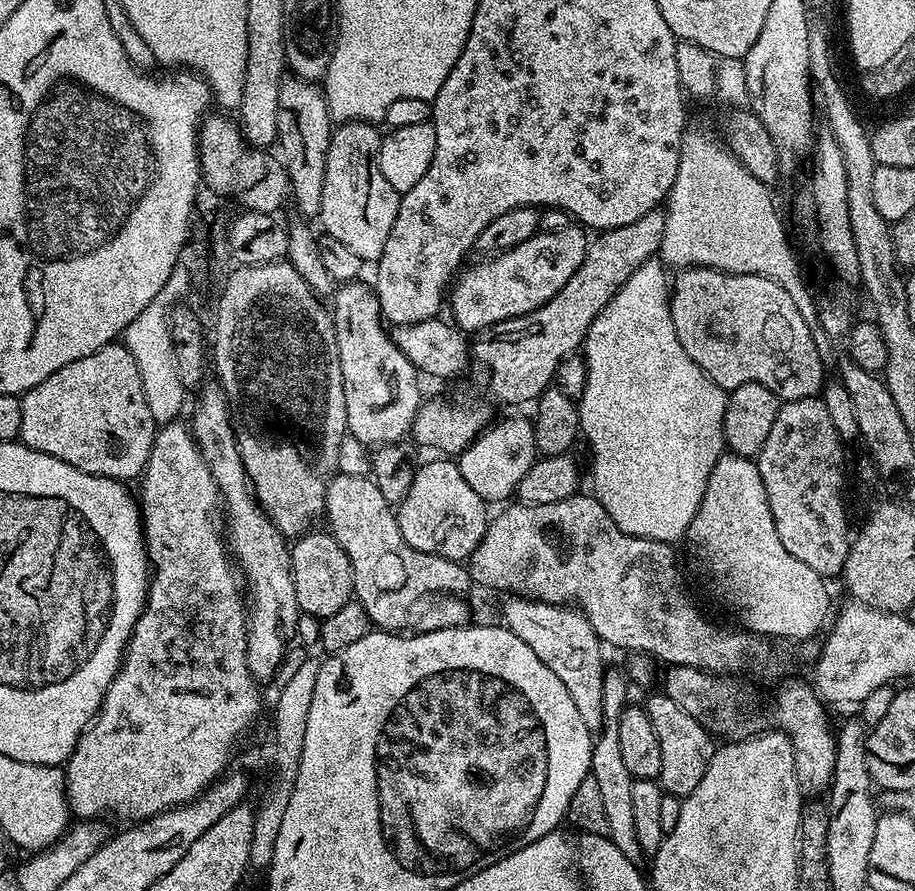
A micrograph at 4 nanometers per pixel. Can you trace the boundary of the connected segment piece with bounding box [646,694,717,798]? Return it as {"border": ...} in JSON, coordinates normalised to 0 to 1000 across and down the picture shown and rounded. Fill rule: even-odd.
{"border":[[[725,779],[710,782],[706,798],[713,808],[715,824],[719,824],[719,838],[723,841],[723,864],[719,879],[729,892],[751,896],[763,878],[767,878],[767,869],[772,869],[774,863],[774,853],[784,842],[784,836],[778,835],[779,823]]]}

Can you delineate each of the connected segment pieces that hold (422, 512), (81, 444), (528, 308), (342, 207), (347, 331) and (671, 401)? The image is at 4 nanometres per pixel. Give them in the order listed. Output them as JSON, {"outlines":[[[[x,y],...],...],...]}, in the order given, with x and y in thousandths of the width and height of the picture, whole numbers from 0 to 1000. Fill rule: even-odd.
{"outlines":[[[[477,514],[469,521],[460,520],[450,536],[444,559],[435,568],[433,585],[439,595],[439,604],[466,622],[482,624],[499,631],[511,625],[527,608],[536,582],[534,567],[505,536],[502,520],[490,514]]],[[[134,385],[117,386],[107,393],[103,393],[103,397],[94,397],[94,402],[85,402],[85,406],[77,406],[72,411],[68,411],[68,415],[59,415],[59,420],[55,420],[55,424],[50,424],[50,429],[42,429],[42,433],[37,433],[22,446],[22,455],[24,456],[24,483],[20,494],[30,503],[35,503],[46,510],[55,510],[94,532],[115,534],[137,541],[144,541],[148,534],[150,538],[156,531],[157,524],[162,522],[164,505],[173,484],[173,477],[170,470],[164,465],[164,456],[160,456],[160,442],[155,442],[155,424],[151,420],[151,411],[146,406],[142,393],[137,391]]],[[[622,254],[608,260],[590,258],[557,281],[526,291],[529,293],[518,297],[513,305],[504,304],[503,315],[501,310],[492,323],[493,358],[497,367],[508,375],[519,375],[550,359],[567,359],[601,339],[601,334],[627,312],[627,303],[636,299],[645,273],[644,266],[638,264],[639,257],[634,254]]],[[[381,135],[379,137],[373,138],[370,143],[366,145],[363,149],[363,158],[361,159],[361,164],[358,165],[358,172],[356,173],[356,204],[352,209],[352,231],[350,232],[350,241],[348,244],[349,250],[354,250],[354,257],[353,259],[357,262],[357,264],[364,265],[365,267],[369,267],[369,272],[375,272],[375,274],[378,275],[379,278],[383,279],[383,282],[387,285],[391,285],[391,290],[395,292],[395,294],[410,294],[415,291],[415,287],[417,285],[417,279],[422,276],[422,267],[426,267],[426,254],[431,254],[431,245],[435,245],[435,231],[437,230],[437,221],[438,217],[433,215],[431,213],[431,209],[426,209],[426,204],[422,204],[422,200],[417,200],[417,191],[413,186],[413,177],[411,176],[413,172],[415,172],[415,158],[417,156],[416,149],[411,149],[412,140],[407,137],[399,137],[397,135]]],[[[373,318],[361,337],[363,339],[361,340],[363,369],[367,371],[369,406],[374,415],[374,429],[378,442],[380,485],[387,492],[391,492],[391,496],[403,501],[436,498],[449,486],[455,461],[461,452],[459,431],[455,428],[457,419],[448,406],[448,402],[444,402],[444,397],[439,397],[439,393],[435,393],[433,385],[428,383],[425,369],[416,356],[415,340],[410,327],[403,320],[401,323],[400,320],[393,318]]],[[[714,290],[697,299],[689,312],[662,339],[662,343],[649,357],[649,361],[643,371],[643,378],[638,380],[636,396],[638,404],[643,407],[643,423],[638,426],[638,441],[632,444],[632,457],[634,459],[634,483],[637,493],[643,493],[643,498],[647,502],[647,548],[656,567],[667,577],[673,589],[684,599],[706,604],[707,606],[728,606],[739,608],[742,602],[746,603],[751,598],[754,586],[758,577],[763,577],[763,568],[767,563],[767,554],[772,554],[772,541],[778,531],[778,524],[787,515],[792,506],[791,497],[791,466],[796,455],[796,446],[791,437],[779,429],[772,419],[768,418],[751,400],[745,386],[738,377],[737,359],[733,357],[732,333],[732,310],[729,310],[727,297],[720,291]]]]}

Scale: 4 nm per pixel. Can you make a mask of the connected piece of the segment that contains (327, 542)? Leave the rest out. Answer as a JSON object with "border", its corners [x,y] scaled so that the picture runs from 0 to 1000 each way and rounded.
{"border":[[[341,595],[331,604],[318,612],[319,648],[321,649],[321,667],[326,667],[326,680],[333,692],[353,694],[374,685],[386,672],[385,641],[383,626],[378,626],[378,617],[369,613],[362,596],[345,597]]]}

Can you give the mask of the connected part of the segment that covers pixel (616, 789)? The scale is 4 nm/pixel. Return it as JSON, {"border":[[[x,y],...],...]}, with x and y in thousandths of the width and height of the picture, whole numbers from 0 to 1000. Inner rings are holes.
{"border":[[[661,753],[658,765],[660,814],[649,826],[645,869],[649,878],[654,878],[654,887],[660,901],[664,942],[671,945],[671,949],[675,949],[675,954],[680,954],[680,958],[684,958],[684,963],[699,967],[705,964],[706,957],[702,954],[702,949],[697,949],[697,936],[693,933],[692,874],[689,864],[684,864],[680,855],[680,841],[675,837],[675,810],[683,795],[689,790],[686,772],[689,773],[689,764],[681,753]]]}

